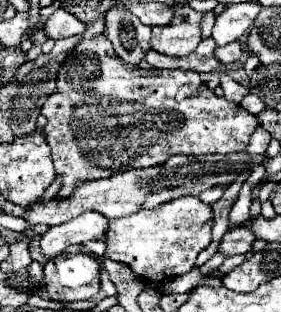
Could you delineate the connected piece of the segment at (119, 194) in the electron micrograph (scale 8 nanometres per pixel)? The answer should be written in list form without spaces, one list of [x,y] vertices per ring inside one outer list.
[[[248,151],[228,153],[228,155],[206,155],[206,157],[184,157],[176,155],[162,165],[148,167],[148,169],[132,169],[108,179],[96,179],[92,183],[78,183],[76,191],[68,199],[50,199],[46,203],[36,203],[30,207],[28,215],[24,217],[30,225],[46,223],[46,225],[60,225],[70,221],[72,217],[84,213],[86,209],[100,211],[108,215],[108,219],[132,215],[138,209],[154,209],[162,203],[168,203],[178,197],[186,195],[200,195],[206,189],[222,187],[226,189],[232,181],[240,177],[240,173],[252,171],[254,165],[250,163],[252,155]]]

